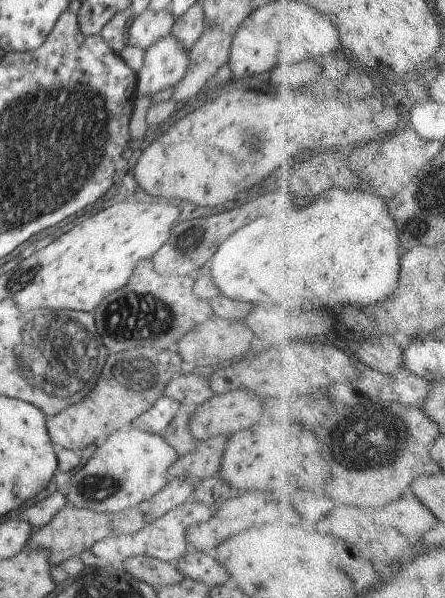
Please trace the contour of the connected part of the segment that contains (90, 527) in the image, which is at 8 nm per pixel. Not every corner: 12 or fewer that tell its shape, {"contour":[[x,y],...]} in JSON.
{"contour":[[67,504],[27,545],[56,569],[109,536],[108,514]]}

